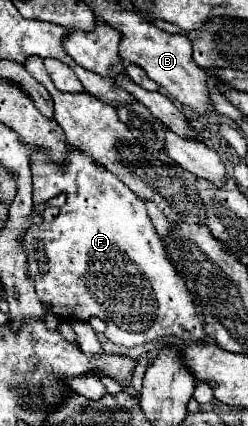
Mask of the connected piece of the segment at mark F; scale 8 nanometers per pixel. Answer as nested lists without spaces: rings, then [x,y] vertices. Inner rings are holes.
[[[37,148],[31,156],[31,174],[35,180],[33,206],[41,206],[59,194],[67,196],[67,204],[53,222],[31,226],[21,240],[27,252],[27,276],[35,282],[35,292],[47,312],[53,312],[61,322],[89,322],[91,316],[99,316],[109,324],[109,340],[127,348],[163,340],[165,336],[177,336],[183,340],[205,338],[205,328],[195,312],[191,294],[187,292],[181,276],[169,264],[163,242],[147,216],[145,204],[133,190],[79,148],[69,148],[67,160],[61,166],[47,156],[47,150]],[[35,240],[45,242],[45,256],[49,262],[47,274],[41,274],[33,260]]]

